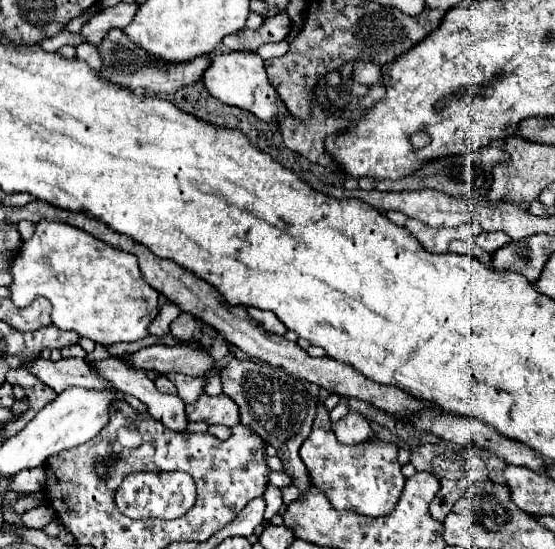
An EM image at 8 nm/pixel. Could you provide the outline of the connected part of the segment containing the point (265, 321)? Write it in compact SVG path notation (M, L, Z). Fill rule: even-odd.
M247 307L247 313L269 333L277 333L277 335L283 335L287 329L285 325L271 313L271 311L261 311L261 309L255 309L255 307Z

